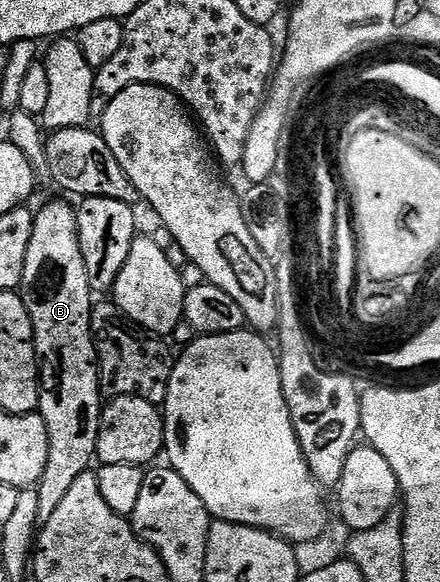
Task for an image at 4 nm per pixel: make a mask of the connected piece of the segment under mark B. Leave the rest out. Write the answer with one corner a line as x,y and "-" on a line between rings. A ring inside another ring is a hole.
52,200
41,212
35,213
22,285
40,373
38,414
46,422
48,435
46,470
35,487
41,525
50,522
54,510
58,510
76,479
93,467
102,411
100,361
96,358
96,343
92,341
94,293
86,278
76,208
64,200

